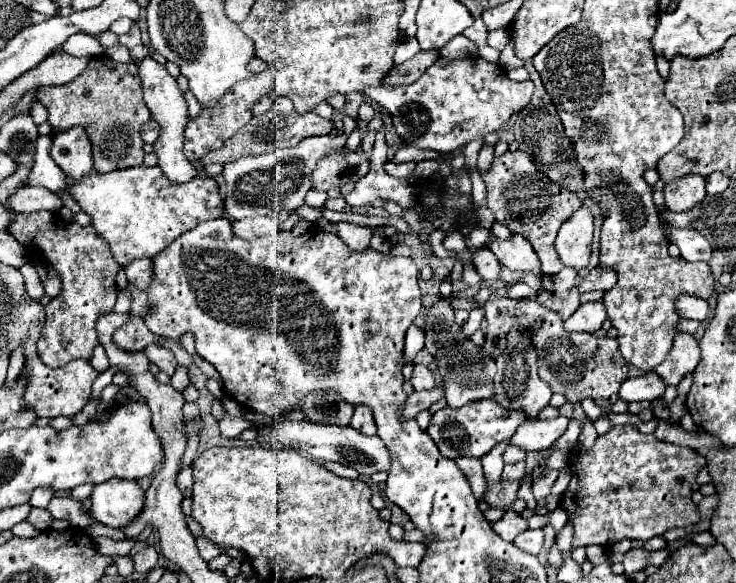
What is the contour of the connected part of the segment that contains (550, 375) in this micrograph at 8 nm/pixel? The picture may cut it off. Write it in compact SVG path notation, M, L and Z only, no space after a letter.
M489 296L485 302L485 318L489 322L489 332L483 344L487 356L497 358L505 350L507 334L511 328L519 326L519 330L533 330L533 346L539 354L539 376L549 384L553 392L567 394L573 392L573 398L603 398L607 402L615 402L619 396L621 384L627 380L627 362L619 356L619 344L615 338L599 338L583 332L567 332L563 328L563 320L557 312L541 306L535 300L511 300L507 296Z

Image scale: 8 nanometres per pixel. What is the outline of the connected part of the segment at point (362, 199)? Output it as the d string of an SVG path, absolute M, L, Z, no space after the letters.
M383 128L377 132L375 148L371 152L371 170L367 176L363 176L355 188L345 196L347 206L361 208L371 204L373 200L391 200L403 208L411 208L415 204L415 192L413 186L405 180L399 182L397 178L389 176L385 172L385 162L387 162L387 144L385 144L385 132Z

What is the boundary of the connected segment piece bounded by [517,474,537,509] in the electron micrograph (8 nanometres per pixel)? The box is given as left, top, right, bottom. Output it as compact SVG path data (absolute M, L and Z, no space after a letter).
M528 475L526 479L523 481L520 489L517 492L517 499L524 499L527 503L527 507L530 509L535 509L537 505L537 501L534 498L531 487L533 483L532 475Z

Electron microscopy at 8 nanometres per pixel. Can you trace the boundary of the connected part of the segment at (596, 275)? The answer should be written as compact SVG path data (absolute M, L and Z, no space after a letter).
M595 268L593 272L589 272L581 284L579 284L579 292L587 292L587 290L609 290L613 284L617 282L617 274L611 268Z

